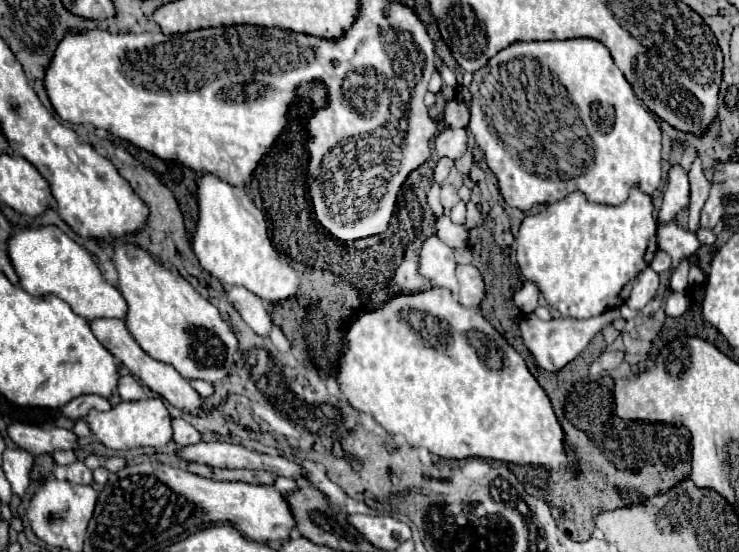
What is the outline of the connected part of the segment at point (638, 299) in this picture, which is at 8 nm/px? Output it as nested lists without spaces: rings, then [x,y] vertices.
[[[645,268],[643,272],[639,272],[635,284],[633,284],[633,290],[631,290],[631,296],[627,300],[627,306],[629,308],[643,308],[649,300],[655,298],[655,292],[659,290],[659,276],[655,270],[651,268]]]

